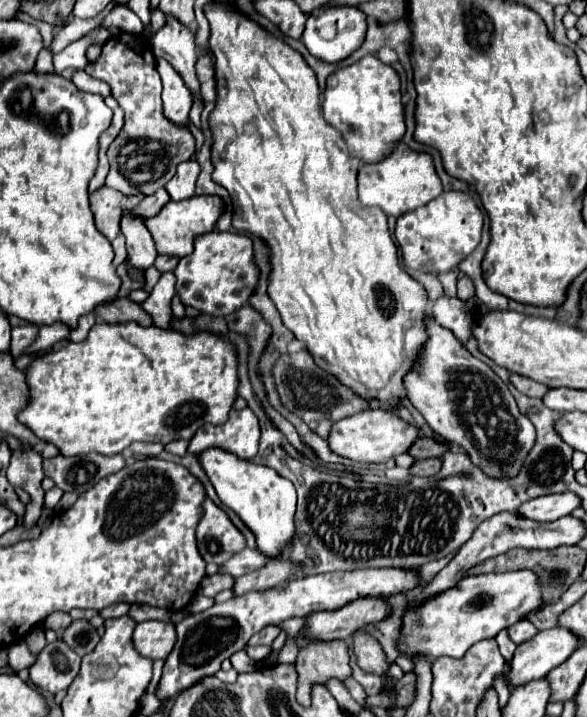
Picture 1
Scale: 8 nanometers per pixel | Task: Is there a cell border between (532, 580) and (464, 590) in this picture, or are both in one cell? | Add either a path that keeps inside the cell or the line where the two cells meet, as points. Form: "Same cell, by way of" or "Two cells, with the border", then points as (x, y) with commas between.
Same cell, by way of (498, 589)

